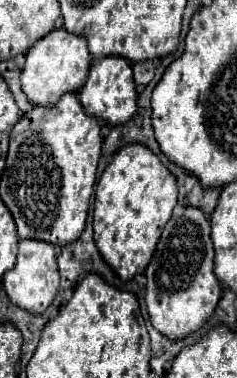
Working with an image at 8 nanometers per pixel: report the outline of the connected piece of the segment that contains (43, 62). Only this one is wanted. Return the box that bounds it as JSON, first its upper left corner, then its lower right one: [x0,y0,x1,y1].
[22,29,92,105]

